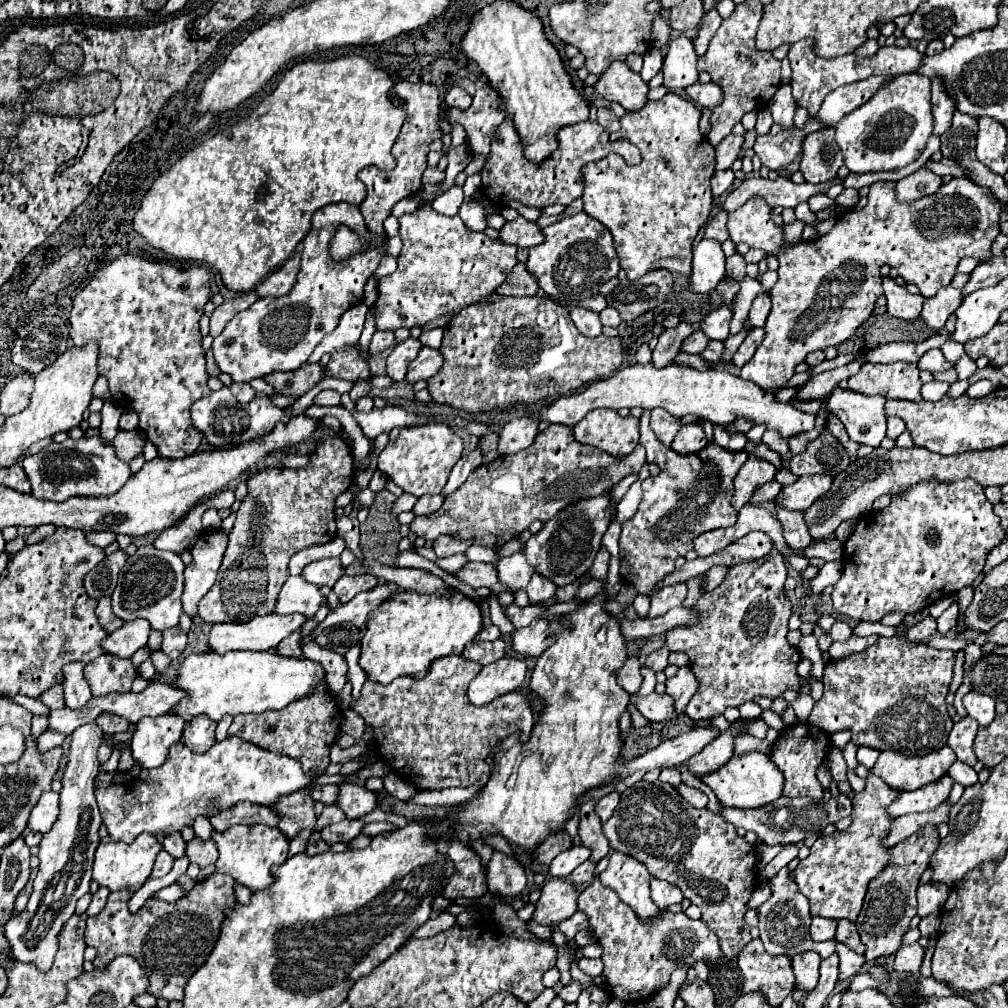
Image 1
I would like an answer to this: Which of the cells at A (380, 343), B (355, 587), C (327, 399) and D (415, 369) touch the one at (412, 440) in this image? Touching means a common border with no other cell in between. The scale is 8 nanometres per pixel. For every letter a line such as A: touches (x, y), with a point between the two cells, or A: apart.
A: apart
B: apart
C: apart
D: apart

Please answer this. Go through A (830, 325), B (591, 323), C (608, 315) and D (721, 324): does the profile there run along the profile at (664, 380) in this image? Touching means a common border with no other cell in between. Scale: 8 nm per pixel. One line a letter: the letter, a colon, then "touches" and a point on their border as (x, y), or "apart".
A: touches (753, 383)
B: apart
C: apart
D: apart

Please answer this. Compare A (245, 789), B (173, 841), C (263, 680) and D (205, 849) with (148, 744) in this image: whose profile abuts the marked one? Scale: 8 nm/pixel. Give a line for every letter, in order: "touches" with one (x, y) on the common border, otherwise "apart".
A: touches (162, 763)
B: apart
C: touches (179, 715)
D: apart

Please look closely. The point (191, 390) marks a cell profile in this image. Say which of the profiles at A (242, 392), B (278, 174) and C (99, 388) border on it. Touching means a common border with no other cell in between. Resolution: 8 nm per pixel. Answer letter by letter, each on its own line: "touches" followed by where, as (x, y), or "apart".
A: apart
B: touches (199, 263)
C: touches (107, 384)

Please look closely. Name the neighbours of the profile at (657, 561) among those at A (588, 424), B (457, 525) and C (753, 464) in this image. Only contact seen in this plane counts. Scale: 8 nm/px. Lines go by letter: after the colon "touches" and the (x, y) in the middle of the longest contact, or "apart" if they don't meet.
A: touches (638, 431)
B: touches (645, 450)
C: touches (733, 484)

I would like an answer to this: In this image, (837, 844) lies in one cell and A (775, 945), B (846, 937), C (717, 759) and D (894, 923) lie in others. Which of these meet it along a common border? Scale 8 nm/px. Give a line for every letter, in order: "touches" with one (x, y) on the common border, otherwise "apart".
A: touches (801, 893)
B: touches (847, 919)
C: apart
D: touches (870, 882)

